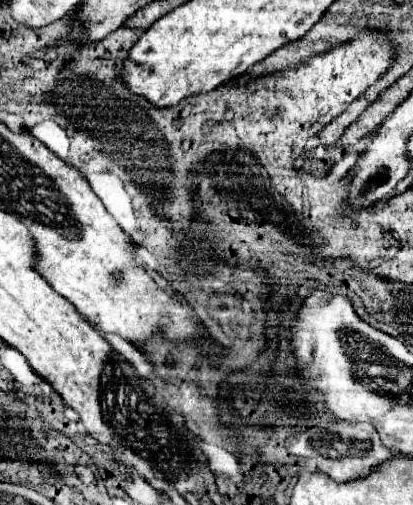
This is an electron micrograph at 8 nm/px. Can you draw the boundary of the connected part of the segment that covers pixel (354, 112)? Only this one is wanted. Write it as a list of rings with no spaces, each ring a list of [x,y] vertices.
[[[360,100],[360,102],[352,102],[352,106],[350,106],[344,114],[336,116],[336,118],[334,118],[334,120],[320,132],[322,142],[324,142],[326,146],[336,144],[336,140],[344,134],[344,130],[348,128],[348,124],[350,124],[350,122],[356,122],[356,116],[362,114],[362,110],[368,108],[370,104],[372,104],[372,102],[364,102],[364,100]]]

